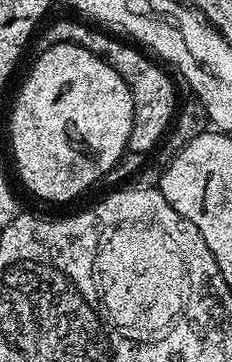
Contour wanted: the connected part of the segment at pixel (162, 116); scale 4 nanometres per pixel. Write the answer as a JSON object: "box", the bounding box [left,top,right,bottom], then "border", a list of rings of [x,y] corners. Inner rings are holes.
{"box":[35,19,179,153],"border":[[[73,19],[77,20],[57,20],[50,28],[42,27],[35,40],[36,51],[42,52],[51,46],[60,44],[74,44],[83,46],[83,50],[91,50],[91,54],[106,60],[111,66],[111,70],[115,70],[115,74],[119,74],[119,78],[123,78],[123,82],[127,82],[127,86],[131,90],[133,125],[128,151],[152,153],[164,141],[177,115],[179,99],[177,100],[177,88],[173,85],[174,77],[156,59],[146,55],[140,47],[102,30],[84,19]]]}

